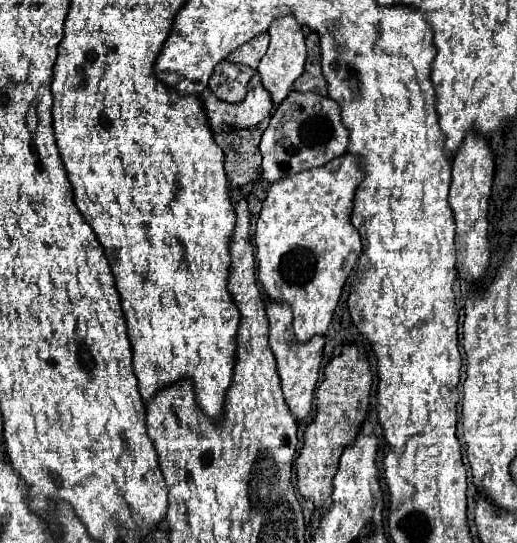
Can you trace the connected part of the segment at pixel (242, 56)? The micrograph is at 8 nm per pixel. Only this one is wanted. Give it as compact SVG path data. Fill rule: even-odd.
M261 34L253 40L249 40L247 44L239 46L235 52L231 52L227 60L235 62L235 64L245 64L245 66L257 68L257 64L261 62L261 58L267 52L267 46L269 46L269 34Z

